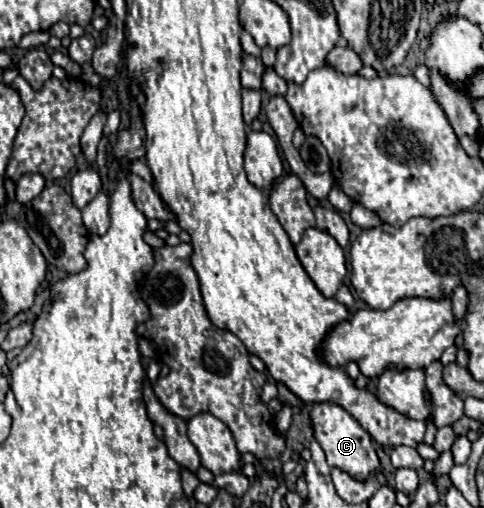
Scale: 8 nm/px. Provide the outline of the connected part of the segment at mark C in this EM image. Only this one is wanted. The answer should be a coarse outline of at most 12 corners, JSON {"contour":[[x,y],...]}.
{"contour":[[328,401],[310,407],[314,439],[330,467],[376,475],[370,433]]}

